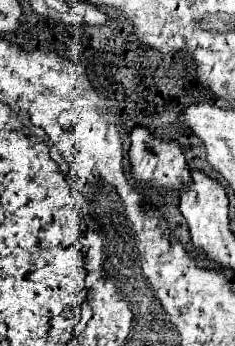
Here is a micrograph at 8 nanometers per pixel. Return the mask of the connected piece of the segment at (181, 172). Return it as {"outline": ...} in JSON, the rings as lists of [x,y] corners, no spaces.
{"outline":[[[134,127],[130,131],[130,163],[132,163],[132,175],[138,181],[152,183],[156,189],[182,189],[190,185],[190,173],[188,173],[188,163],[184,159],[184,153],[176,141],[164,141],[156,139],[148,127]]]}

